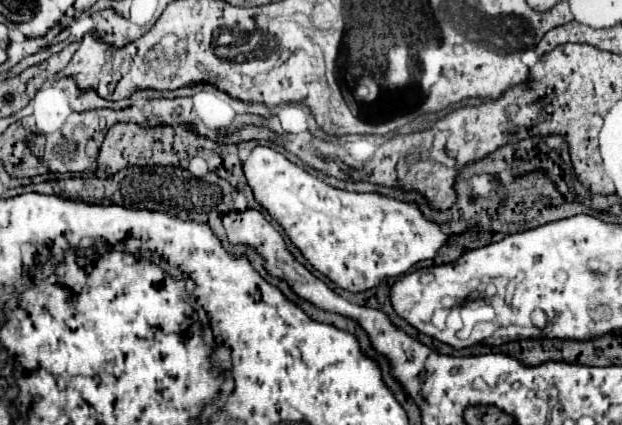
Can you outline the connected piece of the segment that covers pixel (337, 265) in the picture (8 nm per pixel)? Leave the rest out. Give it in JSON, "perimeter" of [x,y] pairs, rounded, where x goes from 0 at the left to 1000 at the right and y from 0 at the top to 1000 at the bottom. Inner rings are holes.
{"perimeter":[[[415,344],[402,358],[402,367],[392,376],[392,409],[408,452],[408,471],[460,541],[463,560],[498,616],[498,626],[559,687],[585,687],[624,649],[637,654],[653,645],[669,616],[698,607],[704,584],[720,565],[720,546],[714,546],[704,527],[688,522],[669,480],[637,475],[633,466],[611,456],[540,447],[428,344]]]}

